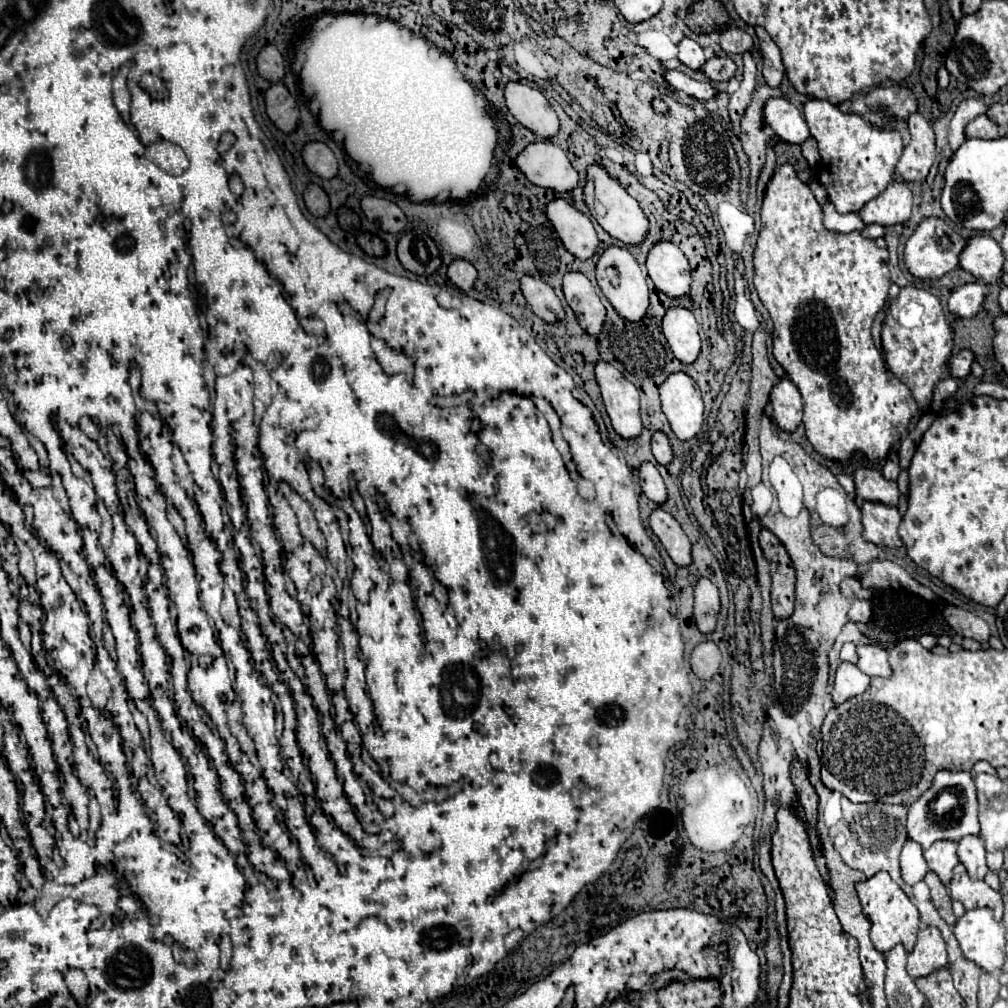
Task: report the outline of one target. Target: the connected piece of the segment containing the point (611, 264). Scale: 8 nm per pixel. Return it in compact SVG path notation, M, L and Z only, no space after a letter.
M611 246L601 254L601 258L597 262L597 284L619 316L623 316L627 320L641 320L645 316L647 306L649 306L649 288L647 288L641 266L625 248Z

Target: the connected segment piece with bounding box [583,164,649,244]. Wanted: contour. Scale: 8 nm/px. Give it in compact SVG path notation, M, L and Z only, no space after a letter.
M593 164L589 166L587 170L587 184L585 184L585 202L593 214L593 218L599 222L599 226L609 232L613 238L625 242L625 244L641 244L647 234L649 234L649 220L643 212L643 208L639 206L639 202L635 198L631 198L627 194L627 190L617 182L613 180L605 168L601 168L599 164Z

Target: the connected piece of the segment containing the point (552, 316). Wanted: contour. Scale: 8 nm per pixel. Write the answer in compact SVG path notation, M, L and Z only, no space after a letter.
M523 276L521 278L521 292L527 298L531 310L545 322L553 324L565 318L565 310L561 306L561 300L553 292L549 284L543 280L537 280L533 276Z

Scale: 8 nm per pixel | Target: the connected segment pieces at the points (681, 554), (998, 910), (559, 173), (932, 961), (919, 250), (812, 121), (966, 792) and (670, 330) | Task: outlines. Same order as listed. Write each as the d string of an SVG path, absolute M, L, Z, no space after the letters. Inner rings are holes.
M657 508L651 512L651 530L661 540L661 544L667 548L669 556L677 566L689 566L691 564L691 542L679 522L665 512L663 508Z
M957 864L953 870L953 878L949 884L949 894L953 900L959 900L967 910L989 906L995 912L995 918L1003 916L1003 898L997 890L993 890L985 880L971 880L965 866Z
M549 140L529 144L517 156L517 166L533 184L555 192L571 192L579 184L579 174L567 154Z
M923 926L917 936L917 944L907 960L907 972L913 978L927 976L947 966L947 950L941 932L935 926Z
M925 218L915 228L915 232L911 234L911 238L905 244L907 270L915 278L937 280L937 278L945 276L947 272L951 272L959 266L959 254L965 248L965 244L967 244L967 240L961 234L957 234L949 224L945 224L941 218Z
M819 98L807 100L805 120L821 152L821 162L817 166L819 182L825 186L837 212L859 212L863 204L879 196L893 182L895 166L903 152L903 140L899 132L875 130L861 116L845 114L829 100Z
M939 770L935 774L933 786L909 806L909 816L907 816L907 832L909 838L915 840L917 844L923 846L923 850L927 850L933 842L937 840L953 840L959 842L963 836L967 834L979 834L979 820L977 820L977 794L975 794L975 784L973 784L973 776L969 772L953 772L953 770ZM941 792L951 792L957 796L957 806L951 808L947 814L937 816L931 808L933 800L941 794Z
M669 308L663 318L663 334L683 364L697 360L701 352L701 338L697 332L697 320L687 308Z

